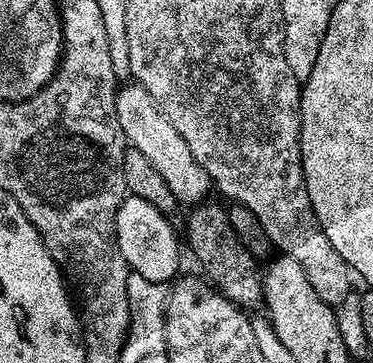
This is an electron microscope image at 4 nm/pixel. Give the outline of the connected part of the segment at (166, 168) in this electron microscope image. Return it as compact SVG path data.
M136 84L125 85L117 91L117 119L125 134L126 143L132 149L143 152L147 160L151 160L151 164L159 171L159 176L167 180L167 188L171 188L178 203L196 204L208 199L211 194L209 177L207 172L203 172L199 160L191 156L191 148L187 148L187 140L183 140L183 136L175 132L175 124L171 124L171 120L163 116L159 104L151 100L151 92L147 92L147 88Z

